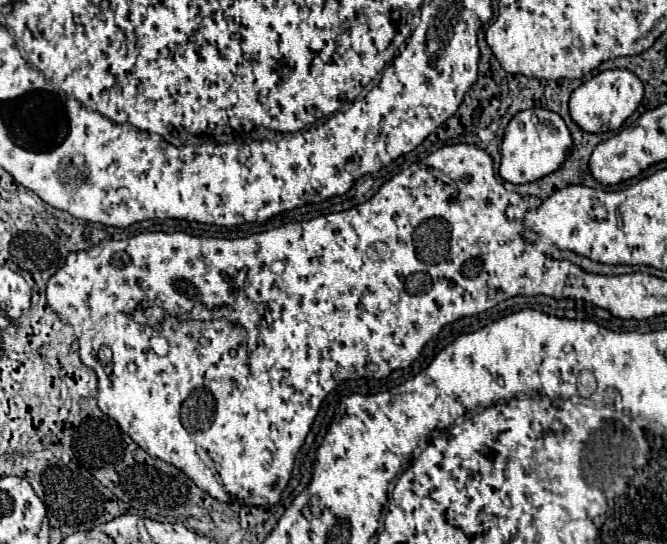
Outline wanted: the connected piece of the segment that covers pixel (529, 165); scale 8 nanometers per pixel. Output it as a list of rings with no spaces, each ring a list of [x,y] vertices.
[[[527,109],[517,113],[505,127],[501,141],[501,165],[499,175],[509,183],[531,183],[537,181],[555,169],[571,153],[571,133],[565,121],[549,109]]]

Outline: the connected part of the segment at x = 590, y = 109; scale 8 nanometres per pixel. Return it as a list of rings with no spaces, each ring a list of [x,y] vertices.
[[[607,69],[591,77],[571,93],[569,115],[587,133],[617,131],[625,123],[625,119],[639,107],[641,99],[643,99],[643,83],[633,71]]]

